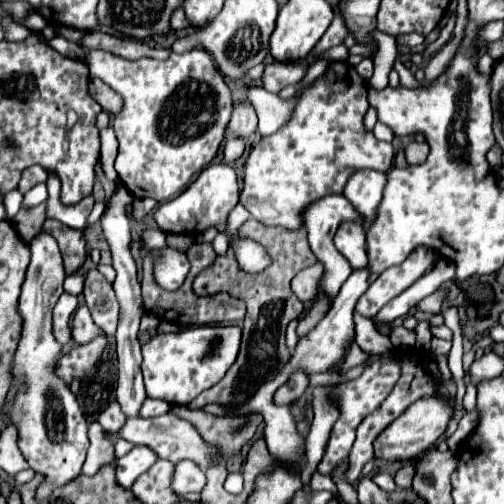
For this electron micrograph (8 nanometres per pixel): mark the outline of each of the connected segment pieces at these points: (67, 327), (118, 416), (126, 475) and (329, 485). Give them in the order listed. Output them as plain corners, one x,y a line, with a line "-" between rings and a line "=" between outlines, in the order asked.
63,292
53,308
53,336
57,342
67,346
71,342
71,316
77,308
77,296
=
113,402
109,404
101,414
99,414
99,424
103,426
105,432
109,432
111,436
117,436
117,430
121,430
121,426
125,424
125,414
121,412
119,404
=
133,446
133,450
129,454
125,454
123,458
117,460
117,484
121,484
121,488
131,488
133,482
145,474
145,470
149,470
153,466
153,462
157,460
157,456
153,454
153,450
149,450
147,446
=
315,472
313,476
311,476
311,480
309,480
309,488
311,490
327,490
327,492
335,492
335,482
333,482
333,478
331,476
323,476
323,474
319,474
319,472

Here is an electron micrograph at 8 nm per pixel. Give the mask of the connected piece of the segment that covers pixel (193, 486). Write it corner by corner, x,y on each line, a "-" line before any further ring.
183,460
175,466
173,476
173,490
181,496
185,494
199,494
205,488
205,472
195,462

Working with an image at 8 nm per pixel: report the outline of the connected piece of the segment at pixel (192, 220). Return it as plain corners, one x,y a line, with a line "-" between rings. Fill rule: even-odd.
211,164
207,166
199,178
177,198
161,204
155,210
155,224
165,232
165,234
201,234
203,230
217,226
219,232
225,230
227,214
235,204
239,202
239,186
237,186
237,176
235,170
229,164

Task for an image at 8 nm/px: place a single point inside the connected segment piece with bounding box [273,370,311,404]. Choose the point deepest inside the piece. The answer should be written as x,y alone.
298,382

